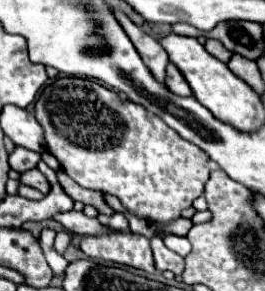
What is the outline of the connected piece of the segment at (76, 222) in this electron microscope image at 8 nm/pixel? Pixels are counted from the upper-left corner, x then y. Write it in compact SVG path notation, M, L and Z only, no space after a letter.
M79 211L59 213L59 215L53 215L53 219L55 219L57 223L61 223L69 233L77 233L77 235L107 233L107 227L103 227L97 219L91 219L91 217L87 217L85 213L79 213Z

